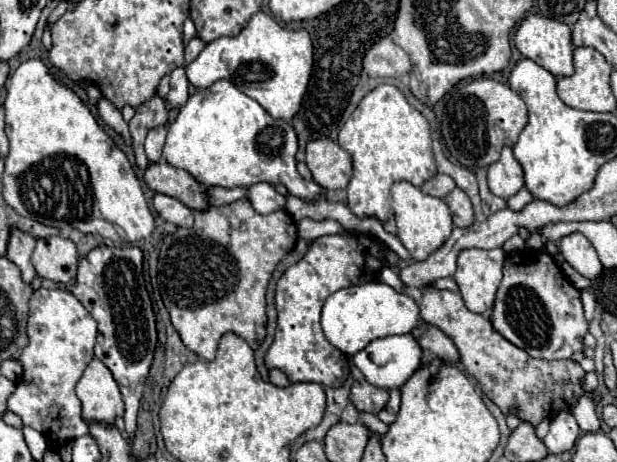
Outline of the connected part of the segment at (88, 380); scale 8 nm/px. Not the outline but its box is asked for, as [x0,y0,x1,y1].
[76,357,124,423]

